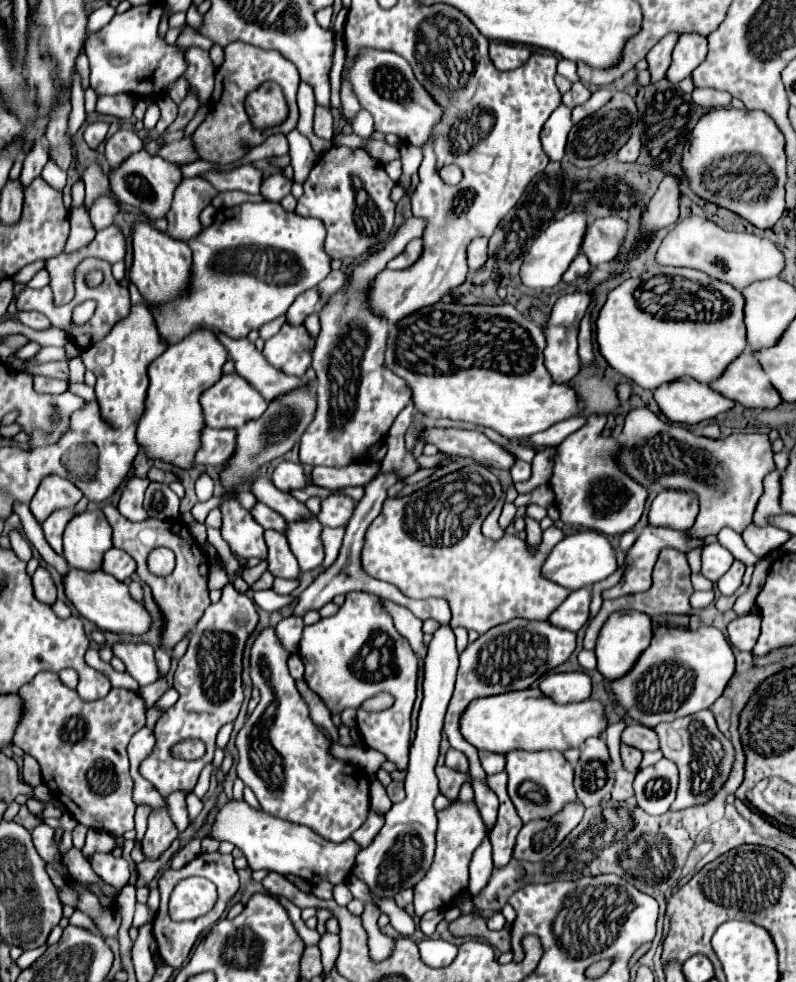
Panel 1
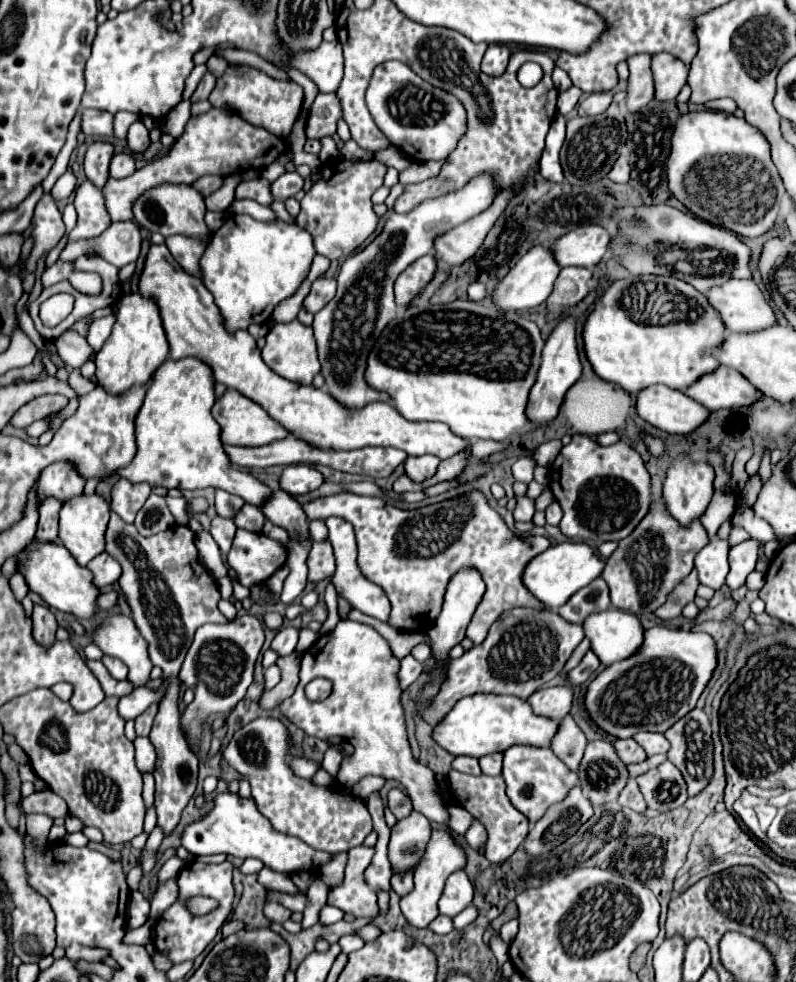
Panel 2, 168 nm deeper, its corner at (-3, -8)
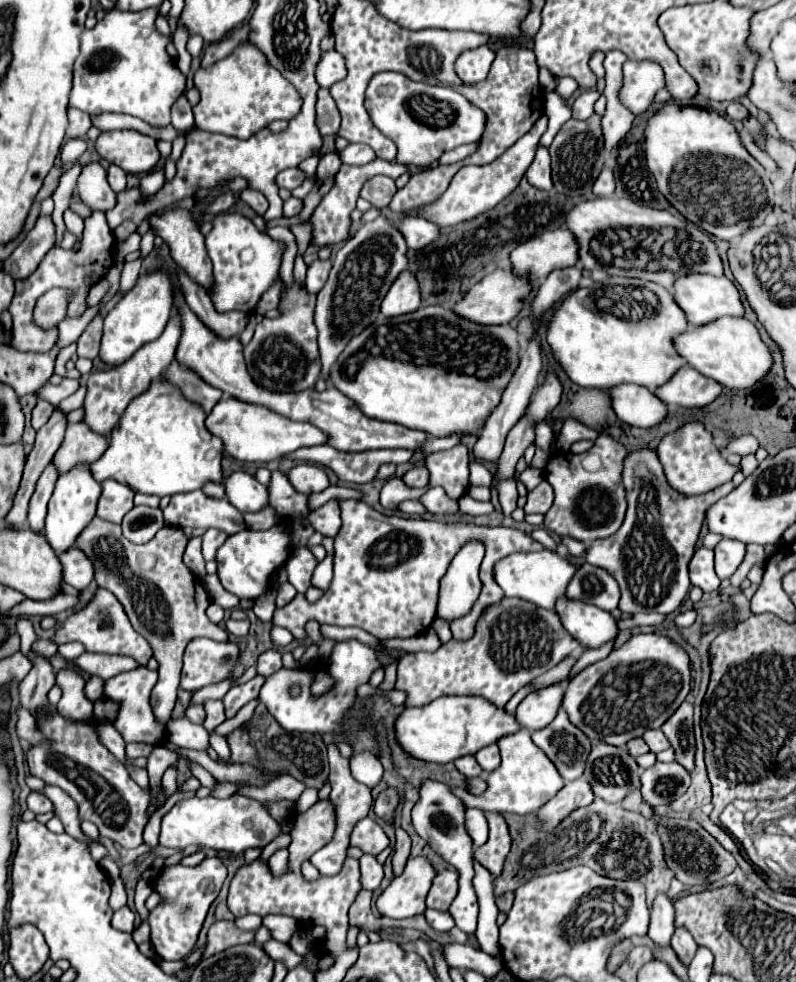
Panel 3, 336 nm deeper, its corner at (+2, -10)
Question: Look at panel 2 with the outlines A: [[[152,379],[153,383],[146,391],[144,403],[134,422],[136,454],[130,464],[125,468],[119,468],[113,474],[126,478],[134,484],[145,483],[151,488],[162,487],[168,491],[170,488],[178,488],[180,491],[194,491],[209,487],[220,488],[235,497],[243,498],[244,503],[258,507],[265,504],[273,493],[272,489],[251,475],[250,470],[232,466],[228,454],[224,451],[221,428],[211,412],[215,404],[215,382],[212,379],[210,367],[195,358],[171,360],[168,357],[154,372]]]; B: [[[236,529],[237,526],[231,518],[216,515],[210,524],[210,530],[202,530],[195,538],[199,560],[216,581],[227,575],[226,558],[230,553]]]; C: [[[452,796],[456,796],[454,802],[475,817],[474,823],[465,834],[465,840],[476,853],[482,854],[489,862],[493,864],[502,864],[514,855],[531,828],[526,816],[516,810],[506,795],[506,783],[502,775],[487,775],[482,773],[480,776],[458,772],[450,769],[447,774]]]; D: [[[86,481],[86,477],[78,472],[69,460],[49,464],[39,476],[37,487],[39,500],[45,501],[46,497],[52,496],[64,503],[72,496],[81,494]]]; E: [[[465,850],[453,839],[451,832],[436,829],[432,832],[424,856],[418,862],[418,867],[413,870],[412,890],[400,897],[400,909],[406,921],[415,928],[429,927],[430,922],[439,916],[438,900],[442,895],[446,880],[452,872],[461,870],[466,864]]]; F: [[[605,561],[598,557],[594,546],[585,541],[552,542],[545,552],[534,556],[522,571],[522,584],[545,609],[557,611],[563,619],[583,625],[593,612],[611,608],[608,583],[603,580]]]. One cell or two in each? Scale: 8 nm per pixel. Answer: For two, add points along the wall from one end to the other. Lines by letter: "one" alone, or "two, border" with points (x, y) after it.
A: one
B: two, border (209, 531), (208, 533), (215, 541), (219, 553), (225, 562)
C: two, border (475, 819), (483, 826), (486, 832), (486, 840), (481, 850), (482, 853)
D: one
E: one
F: two, border (600, 575), (583, 587), (580, 587), (556, 610)

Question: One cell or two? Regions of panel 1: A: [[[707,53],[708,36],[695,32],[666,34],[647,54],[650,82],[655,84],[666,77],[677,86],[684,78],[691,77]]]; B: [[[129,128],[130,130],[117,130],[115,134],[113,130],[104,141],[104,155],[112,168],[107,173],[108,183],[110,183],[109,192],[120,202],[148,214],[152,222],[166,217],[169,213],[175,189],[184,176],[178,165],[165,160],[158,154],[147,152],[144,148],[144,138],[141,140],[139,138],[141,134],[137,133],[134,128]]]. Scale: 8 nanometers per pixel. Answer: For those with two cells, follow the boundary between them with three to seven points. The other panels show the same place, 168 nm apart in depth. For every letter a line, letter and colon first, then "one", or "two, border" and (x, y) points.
A: two, border (680, 35), (672, 50), (671, 61), (666, 69), (666, 76)
B: two, border (143, 148), (134, 151), (112, 168)

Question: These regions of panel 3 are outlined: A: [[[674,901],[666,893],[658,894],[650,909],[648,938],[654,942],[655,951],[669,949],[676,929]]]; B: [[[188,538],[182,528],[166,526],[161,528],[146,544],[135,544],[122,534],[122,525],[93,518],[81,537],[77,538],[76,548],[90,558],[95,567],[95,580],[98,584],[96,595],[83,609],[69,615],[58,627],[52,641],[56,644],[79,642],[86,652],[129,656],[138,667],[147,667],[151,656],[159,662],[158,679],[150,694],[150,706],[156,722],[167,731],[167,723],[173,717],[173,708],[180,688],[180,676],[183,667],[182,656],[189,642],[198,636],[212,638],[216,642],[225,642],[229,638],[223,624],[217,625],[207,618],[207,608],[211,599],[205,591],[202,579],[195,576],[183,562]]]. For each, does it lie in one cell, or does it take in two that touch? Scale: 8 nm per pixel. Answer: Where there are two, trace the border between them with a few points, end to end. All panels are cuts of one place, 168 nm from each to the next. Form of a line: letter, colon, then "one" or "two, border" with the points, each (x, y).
A: one
B: two, border (99, 588), (108, 589), (116, 597), (126, 613), (130, 625), (150, 645), (152, 655)

